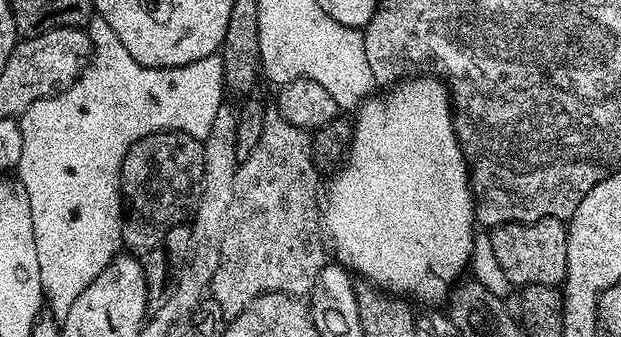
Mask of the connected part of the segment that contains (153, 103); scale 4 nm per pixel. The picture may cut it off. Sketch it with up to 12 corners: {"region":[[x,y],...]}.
{"region":[[108,20],[20,116],[44,302],[58,320],[123,249],[141,138],[205,140],[221,53],[142,66]]}

